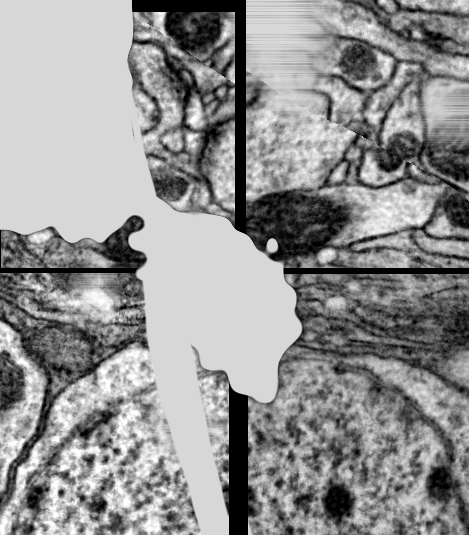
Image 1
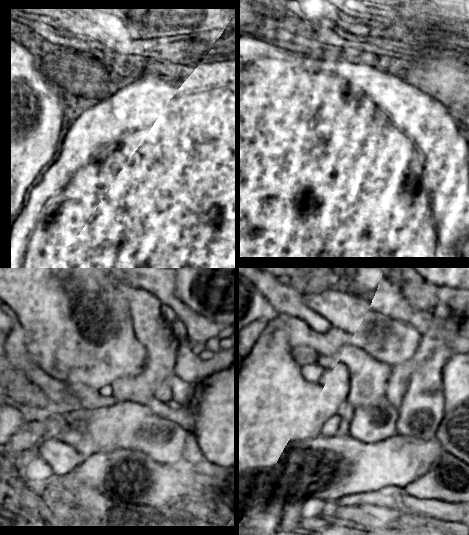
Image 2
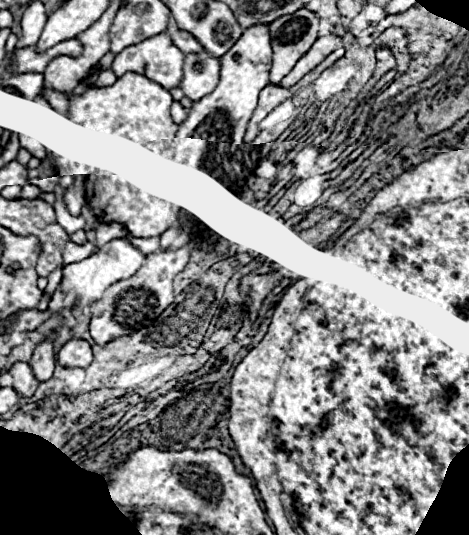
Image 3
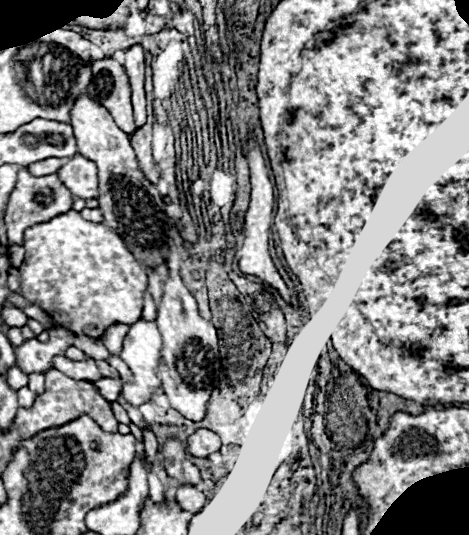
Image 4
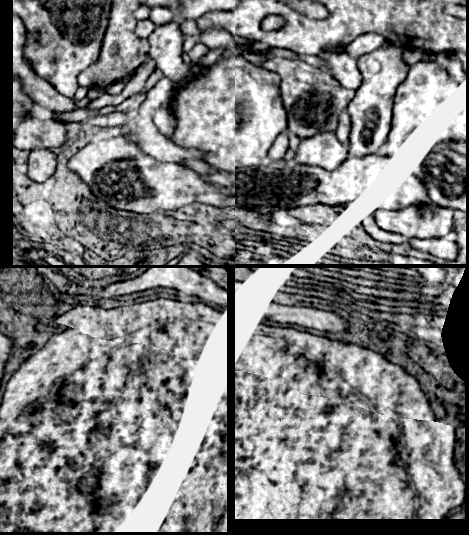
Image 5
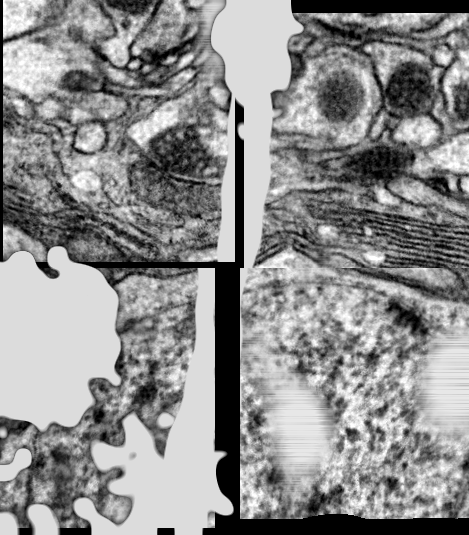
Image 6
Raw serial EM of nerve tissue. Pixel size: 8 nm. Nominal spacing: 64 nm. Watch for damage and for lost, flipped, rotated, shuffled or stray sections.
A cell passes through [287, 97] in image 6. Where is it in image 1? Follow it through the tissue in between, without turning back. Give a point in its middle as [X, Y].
[286, 141]

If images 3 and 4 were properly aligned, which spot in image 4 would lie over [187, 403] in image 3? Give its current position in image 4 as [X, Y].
[336, 410]

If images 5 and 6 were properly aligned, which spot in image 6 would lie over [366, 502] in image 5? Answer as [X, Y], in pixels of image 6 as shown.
[430, 444]

